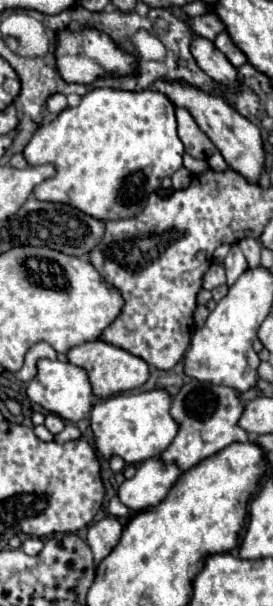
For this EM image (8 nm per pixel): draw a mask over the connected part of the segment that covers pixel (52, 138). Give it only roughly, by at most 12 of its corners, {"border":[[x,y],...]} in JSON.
{"border":[[94,88],[38,128],[38,200],[140,212],[182,168],[176,106]]}

